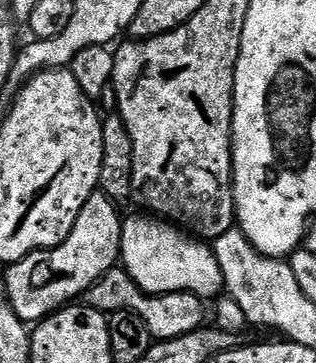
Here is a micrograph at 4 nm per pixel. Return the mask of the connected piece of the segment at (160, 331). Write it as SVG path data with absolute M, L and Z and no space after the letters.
M113 268L105 277L98 278L88 288L85 302L94 310L104 312L132 310L134 314L141 316L141 320L145 320L145 324L149 324L149 332L152 339L155 340L185 336L204 325L203 306L205 306L205 302L198 293L182 290L172 294L145 294L122 268Z

